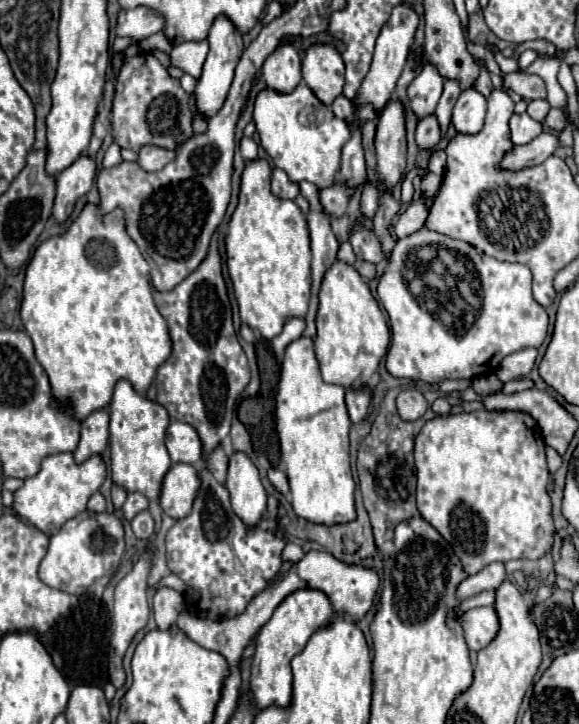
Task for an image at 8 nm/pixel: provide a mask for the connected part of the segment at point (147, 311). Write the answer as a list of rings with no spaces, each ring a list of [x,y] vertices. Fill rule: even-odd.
[[[86,203],[84,209],[80,211],[80,215],[72,221],[72,225],[62,233],[62,235],[54,235],[50,239],[46,239],[36,251],[32,261],[26,267],[26,281],[24,281],[24,297],[22,297],[22,305],[20,305],[20,319],[22,325],[26,329],[26,333],[30,335],[34,349],[36,349],[36,359],[40,361],[40,365],[44,367],[44,371],[50,377],[50,385],[52,385],[52,393],[56,397],[56,401],[60,399],[62,403],[58,405],[66,405],[70,403],[74,407],[74,417],[84,421],[92,411],[104,409],[108,407],[110,399],[112,399],[112,391],[114,391],[114,383],[118,379],[128,379],[136,391],[146,391],[148,385],[152,383],[156,369],[168,359],[170,355],[170,335],[168,335],[168,325],[164,321],[164,317],[158,313],[156,305],[154,305],[154,297],[152,297],[152,285],[150,285],[150,265],[144,259],[144,255],[140,253],[138,245],[134,245],[132,237],[126,233],[126,219],[124,219],[124,211],[122,209],[114,209],[110,213],[100,213],[100,207],[94,203]]]

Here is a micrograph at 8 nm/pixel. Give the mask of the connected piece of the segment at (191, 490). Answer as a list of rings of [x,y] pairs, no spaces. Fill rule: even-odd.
[[[174,463],[162,479],[158,503],[162,511],[174,519],[182,519],[190,513],[192,501],[200,487],[196,467],[186,463]]]

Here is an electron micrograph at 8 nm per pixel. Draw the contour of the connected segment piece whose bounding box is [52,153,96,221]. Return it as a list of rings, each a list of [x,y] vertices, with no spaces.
[[[82,153],[70,169],[64,169],[56,177],[56,201],[54,201],[54,211],[52,215],[58,221],[66,221],[74,209],[74,203],[86,195],[94,183],[96,177],[96,161]]]

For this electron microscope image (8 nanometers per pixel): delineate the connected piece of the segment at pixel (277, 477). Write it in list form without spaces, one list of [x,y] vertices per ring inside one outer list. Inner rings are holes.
[[[272,467],[272,469],[268,469],[268,479],[272,481],[272,485],[282,493],[282,495],[288,495],[288,481],[286,481],[286,473],[282,471],[282,469],[278,469],[278,467]]]

